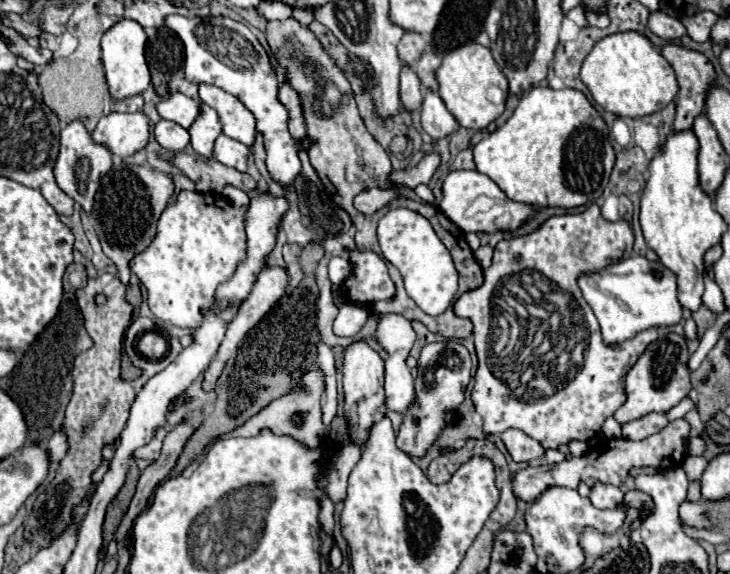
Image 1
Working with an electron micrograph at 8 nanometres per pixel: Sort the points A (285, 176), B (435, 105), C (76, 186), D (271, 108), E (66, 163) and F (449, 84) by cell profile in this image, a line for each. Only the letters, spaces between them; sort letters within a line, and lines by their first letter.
A D
B
C E
F

